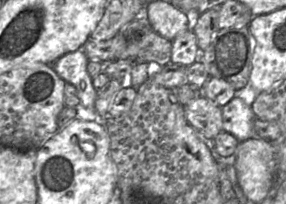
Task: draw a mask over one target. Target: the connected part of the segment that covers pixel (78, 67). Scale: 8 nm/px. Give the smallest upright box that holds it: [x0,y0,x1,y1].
[51,45,97,111]

